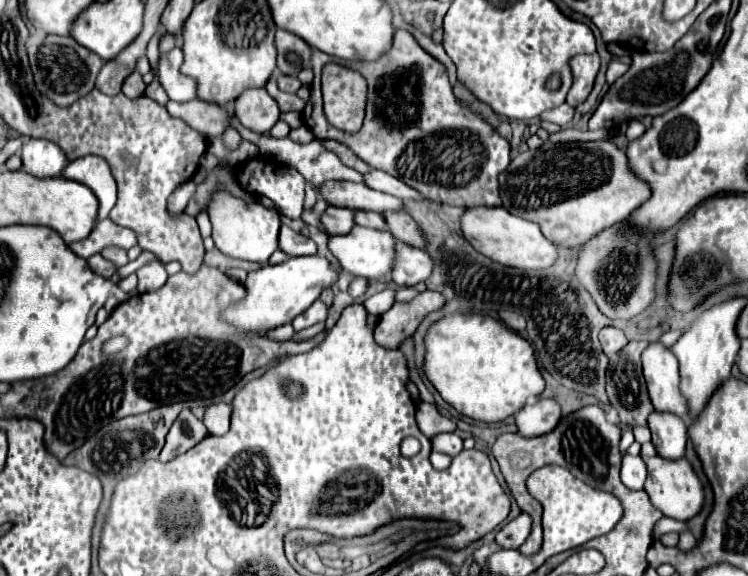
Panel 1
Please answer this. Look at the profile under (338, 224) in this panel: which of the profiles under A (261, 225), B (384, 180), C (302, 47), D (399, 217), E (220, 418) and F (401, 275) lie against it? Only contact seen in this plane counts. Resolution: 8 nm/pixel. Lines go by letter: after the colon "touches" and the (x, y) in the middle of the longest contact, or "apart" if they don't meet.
A: apart
B: apart
C: apart
D: apart
E: apart
F: apart

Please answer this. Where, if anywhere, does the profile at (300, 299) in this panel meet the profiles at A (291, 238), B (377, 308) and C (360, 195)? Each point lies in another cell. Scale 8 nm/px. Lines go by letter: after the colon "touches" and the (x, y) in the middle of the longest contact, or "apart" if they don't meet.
A: touches (303, 255)
B: apart
C: apart

